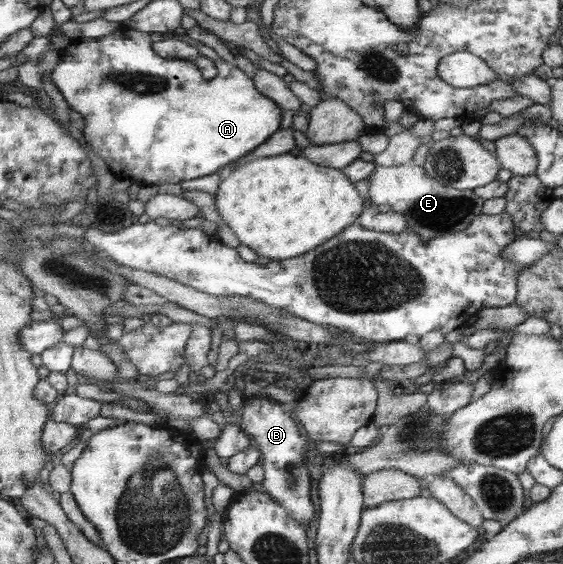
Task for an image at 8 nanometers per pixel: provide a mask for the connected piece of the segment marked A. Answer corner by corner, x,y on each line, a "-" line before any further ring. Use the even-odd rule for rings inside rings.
117,28
111,35
97,39
72,41
66,52
61,52
59,63
50,73
50,80
72,111
81,113
84,119
82,134
85,143
108,165
115,178
142,185
181,183
197,177
207,177
223,166
229,165
263,145
271,134
280,130
283,110
261,95
247,77
233,63
227,63
207,45
190,41
203,57
214,61
217,75
205,79
201,70
184,59
165,59
153,51
153,43
173,38
189,41
181,31
149,34
141,31

